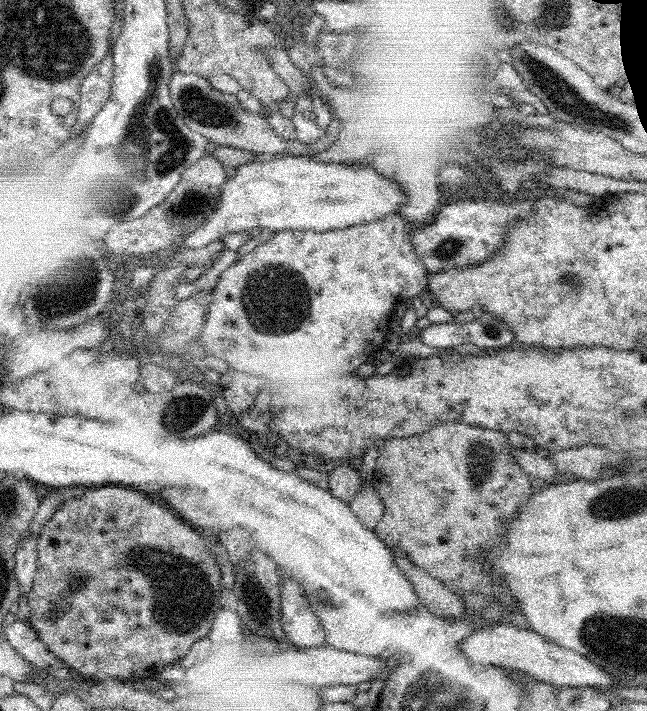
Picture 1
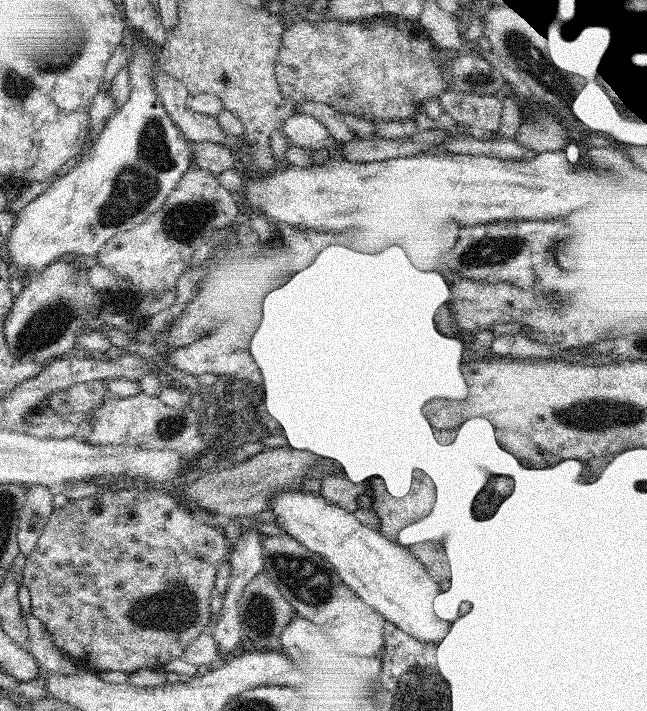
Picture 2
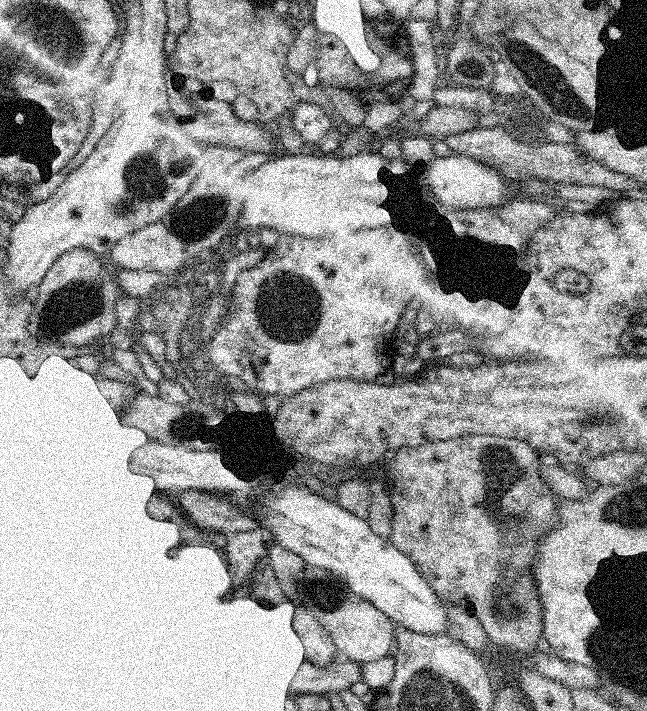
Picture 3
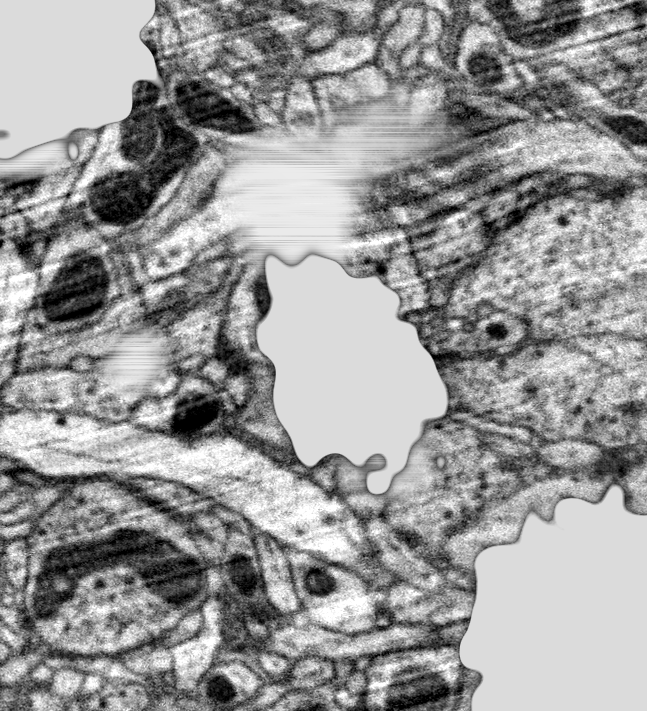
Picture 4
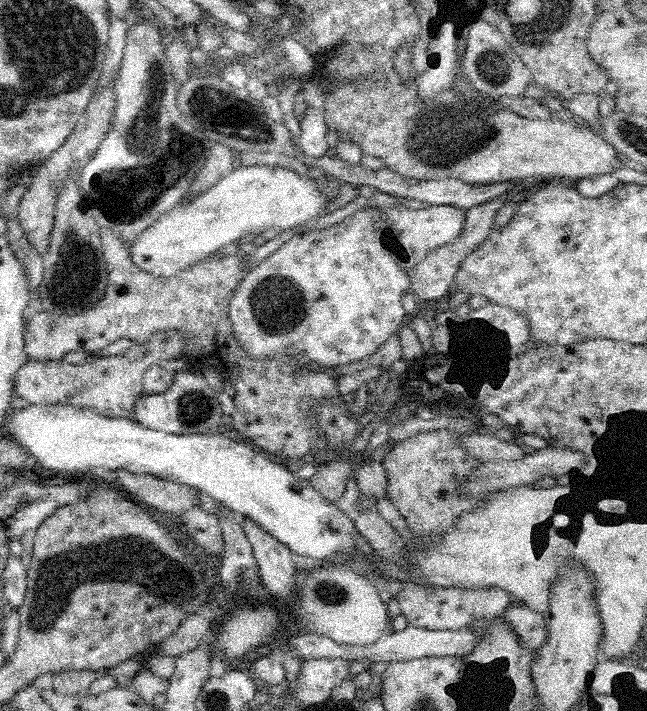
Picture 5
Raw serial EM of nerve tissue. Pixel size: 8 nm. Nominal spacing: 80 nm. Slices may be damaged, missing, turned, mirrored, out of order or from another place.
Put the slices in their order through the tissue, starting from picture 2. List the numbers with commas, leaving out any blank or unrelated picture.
2, 3, 1, 4, 5

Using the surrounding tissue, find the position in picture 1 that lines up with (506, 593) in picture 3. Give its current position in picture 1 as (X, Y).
(494, 585)

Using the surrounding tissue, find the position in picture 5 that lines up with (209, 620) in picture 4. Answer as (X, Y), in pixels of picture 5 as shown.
(212, 635)

